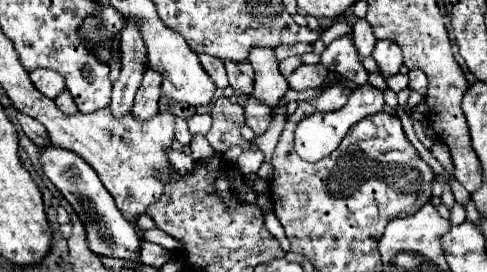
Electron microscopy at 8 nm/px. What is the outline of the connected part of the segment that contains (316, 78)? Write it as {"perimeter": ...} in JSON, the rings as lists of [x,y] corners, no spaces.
{"perimeter":[[[302,64],[300,68],[296,68],[296,72],[292,72],[292,76],[288,78],[288,84],[292,90],[308,90],[308,88],[318,88],[320,84],[324,84],[328,78],[328,70],[322,64]]]}

